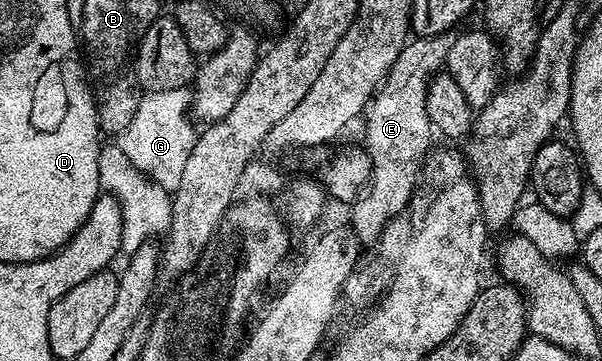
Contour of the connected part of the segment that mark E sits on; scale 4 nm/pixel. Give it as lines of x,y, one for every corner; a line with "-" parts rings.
445,34
415,37
408,41
365,108
367,124
363,127
363,135
367,138
365,154
371,163
371,173
369,186
349,207
349,227
356,236
364,235
370,241
374,240
388,220
404,210
403,206
415,189
419,165
424,164
432,148
433,128
427,116
427,85
432,75
446,64
452,40
450,34

